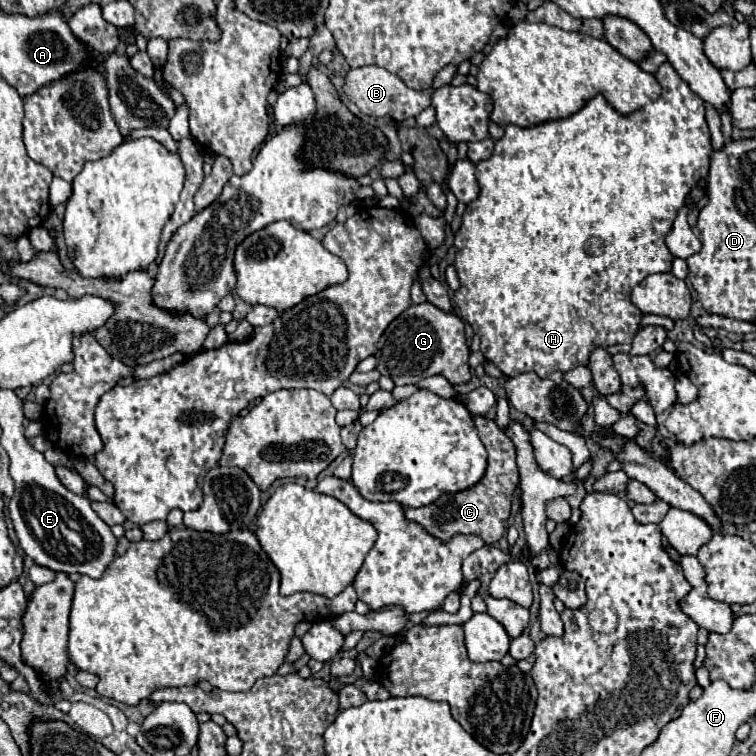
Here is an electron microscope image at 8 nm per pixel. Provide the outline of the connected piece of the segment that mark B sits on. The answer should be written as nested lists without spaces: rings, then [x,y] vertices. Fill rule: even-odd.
[[[445,66],[433,80],[431,88],[427,90],[413,90],[409,88],[399,76],[387,72],[385,68],[357,68],[357,70],[349,70],[347,76],[345,76],[345,84],[343,84],[343,92],[345,96],[357,104],[357,108],[367,114],[367,116],[377,116],[377,118],[383,118],[383,116],[389,116],[393,118],[395,122],[403,122],[407,118],[415,118],[417,114],[421,114],[429,104],[431,104],[431,98],[433,98],[433,92],[439,90],[441,86],[449,84],[455,76],[455,66]]]

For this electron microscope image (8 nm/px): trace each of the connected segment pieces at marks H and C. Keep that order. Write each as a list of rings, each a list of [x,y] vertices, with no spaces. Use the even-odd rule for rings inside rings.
[[[669,62],[659,66],[655,78],[661,84],[661,96],[641,110],[635,110],[633,114],[617,112],[601,94],[597,94],[573,116],[529,128],[521,128],[515,124],[505,126],[505,136],[495,142],[493,156],[477,164],[475,176],[481,186],[481,194],[477,200],[467,204],[463,224],[455,234],[455,268],[461,280],[461,290],[455,292],[455,306],[459,316],[471,324],[475,334],[479,334],[481,352],[485,354],[485,358],[491,360],[507,378],[519,376],[523,372],[535,372],[541,378],[549,376],[555,370],[569,372],[577,366],[587,364],[589,354],[597,346],[607,348],[611,344],[631,342],[639,330],[639,320],[643,316],[629,300],[631,288],[653,272],[671,272],[673,254],[665,244],[665,236],[673,228],[679,210],[685,206],[687,194],[697,186],[701,178],[707,178],[713,148],[705,120],[705,104],[697,98],[697,94],[689,90],[689,84],[679,78]]]
[[[475,416],[473,422],[489,454],[487,470],[483,478],[467,490],[461,490],[455,494],[443,494],[433,504],[427,504],[421,508],[407,508],[405,516],[409,520],[419,522],[429,534],[441,540],[449,540],[455,534],[477,534],[487,544],[495,544],[499,538],[505,536],[505,530],[507,530],[507,520],[511,516],[511,504],[513,504],[513,492],[519,484],[519,468],[515,460],[515,446],[511,438],[505,434],[505,430],[501,430],[493,420],[485,416]]]

